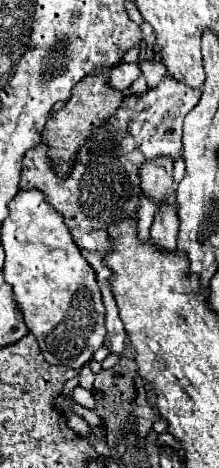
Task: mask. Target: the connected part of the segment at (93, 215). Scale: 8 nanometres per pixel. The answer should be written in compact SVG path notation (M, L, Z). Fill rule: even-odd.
M165 77L157 89L149 89L143 95L125 97L123 105L117 113L101 125L85 143L85 147L77 155L77 163L67 179L59 179L53 173L53 165L47 157L47 147L41 143L25 153L23 169L21 169L21 189L39 189L45 195L45 201L61 213L69 233L73 235L75 245L79 247L85 261L93 267L97 281L101 285L103 305L107 309L105 319L105 347L111 355L121 355L125 349L125 329L119 317L119 309L115 305L113 293L109 289L109 267L103 265L103 255L109 249L107 227L137 217L137 199L141 193L139 187L139 167L153 159L169 155L173 159L181 153L181 127L185 115L199 103L201 89L191 89L175 81L173 77Z

